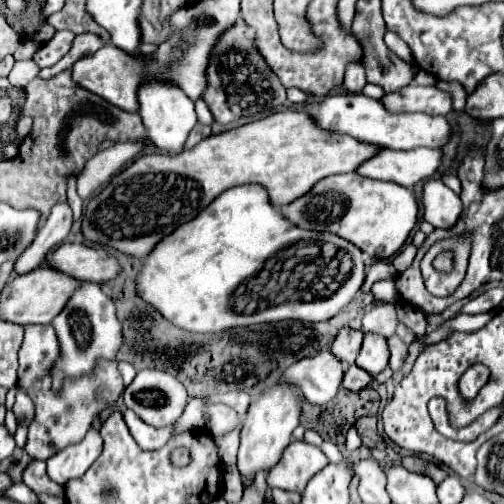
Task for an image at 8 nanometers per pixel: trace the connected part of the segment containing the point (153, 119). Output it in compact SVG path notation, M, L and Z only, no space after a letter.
M144 82L138 96L140 96L140 116L144 120L150 142L168 154L182 152L188 134L196 124L194 102L178 86L170 86L166 82Z

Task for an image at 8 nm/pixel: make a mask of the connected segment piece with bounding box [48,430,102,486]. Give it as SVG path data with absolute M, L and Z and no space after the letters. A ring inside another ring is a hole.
M90 430L82 442L66 446L48 460L50 480L64 486L68 480L80 478L100 456L100 450L102 450L102 438L96 430Z

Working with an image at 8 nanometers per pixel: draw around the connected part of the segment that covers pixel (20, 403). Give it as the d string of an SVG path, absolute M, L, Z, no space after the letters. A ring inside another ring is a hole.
M18 384L16 388L16 404L14 404L14 414L16 418L24 418L28 424L32 422L32 414L34 414L34 406L32 406L32 398L26 394L26 390Z

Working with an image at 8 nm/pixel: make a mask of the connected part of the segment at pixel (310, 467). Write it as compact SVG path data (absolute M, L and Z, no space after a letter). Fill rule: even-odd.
M294 440L288 450L284 450L280 462L268 472L268 486L304 492L310 478L326 466L328 458L318 446Z

